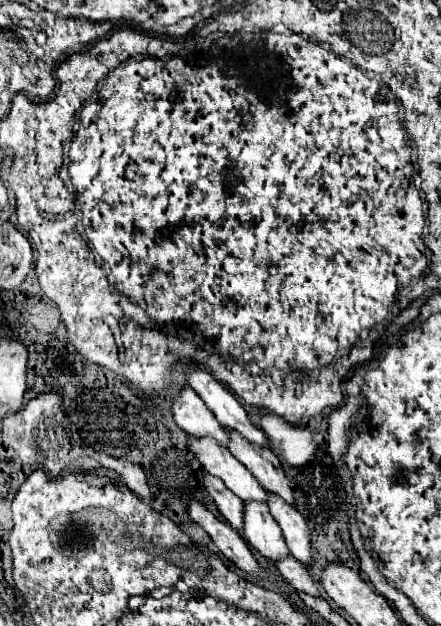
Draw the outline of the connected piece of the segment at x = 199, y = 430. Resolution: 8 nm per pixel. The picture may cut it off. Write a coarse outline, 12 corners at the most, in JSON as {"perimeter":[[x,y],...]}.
{"perimeter":[[192,390],[172,404],[176,424],[190,436],[210,436],[228,448],[230,434]]}

